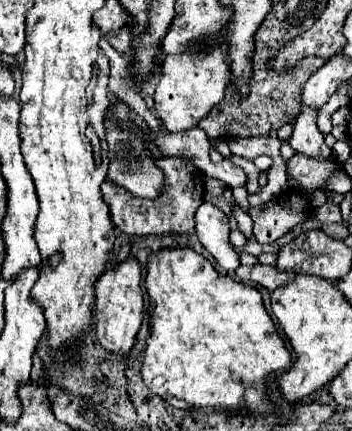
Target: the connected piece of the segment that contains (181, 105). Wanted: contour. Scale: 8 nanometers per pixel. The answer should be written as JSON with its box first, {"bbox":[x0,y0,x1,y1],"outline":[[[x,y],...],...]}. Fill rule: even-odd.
{"bbox":[153,32,229,132],"outline":[[[225,32],[209,52],[185,52],[163,58],[161,80],[157,84],[153,100],[155,112],[167,132],[185,132],[187,128],[195,128],[199,120],[203,120],[211,112],[211,108],[223,100],[229,82],[227,48],[221,44],[223,36]]]}

